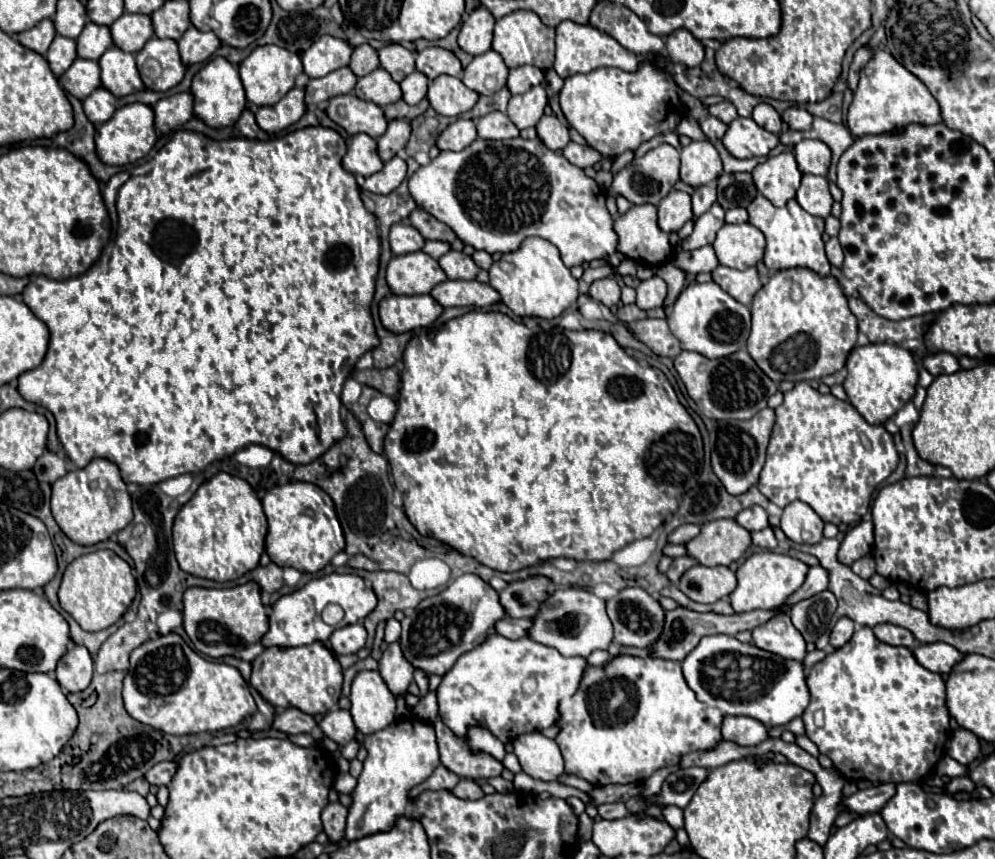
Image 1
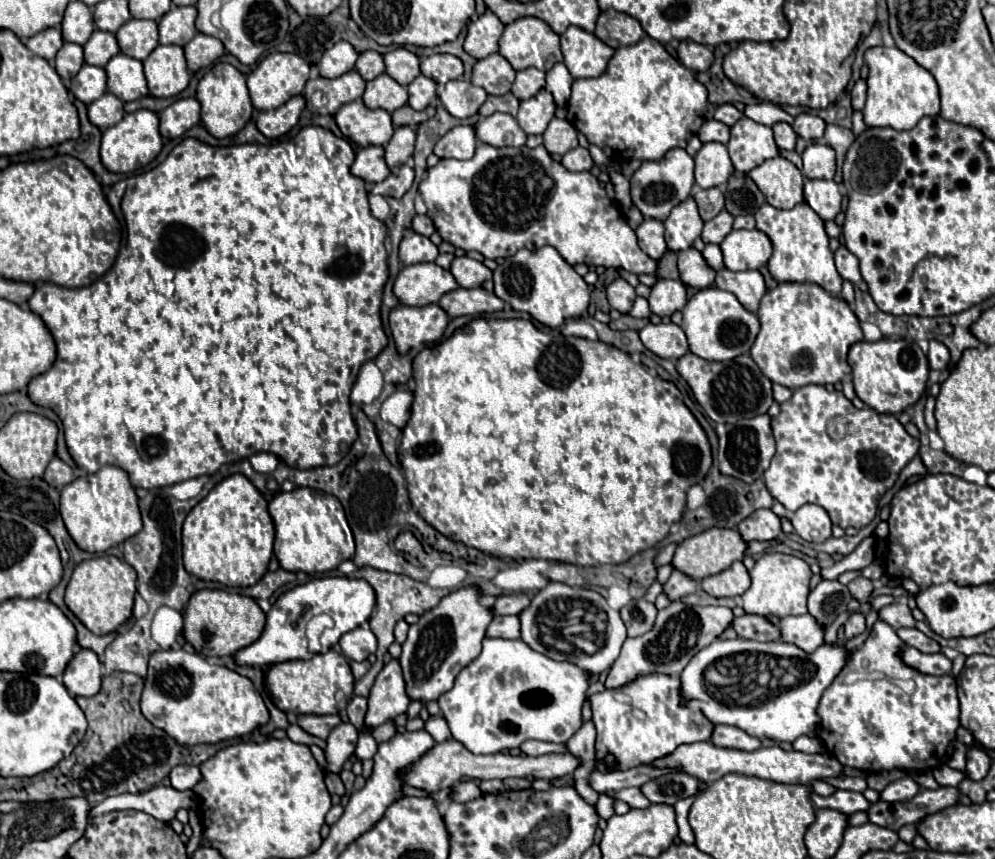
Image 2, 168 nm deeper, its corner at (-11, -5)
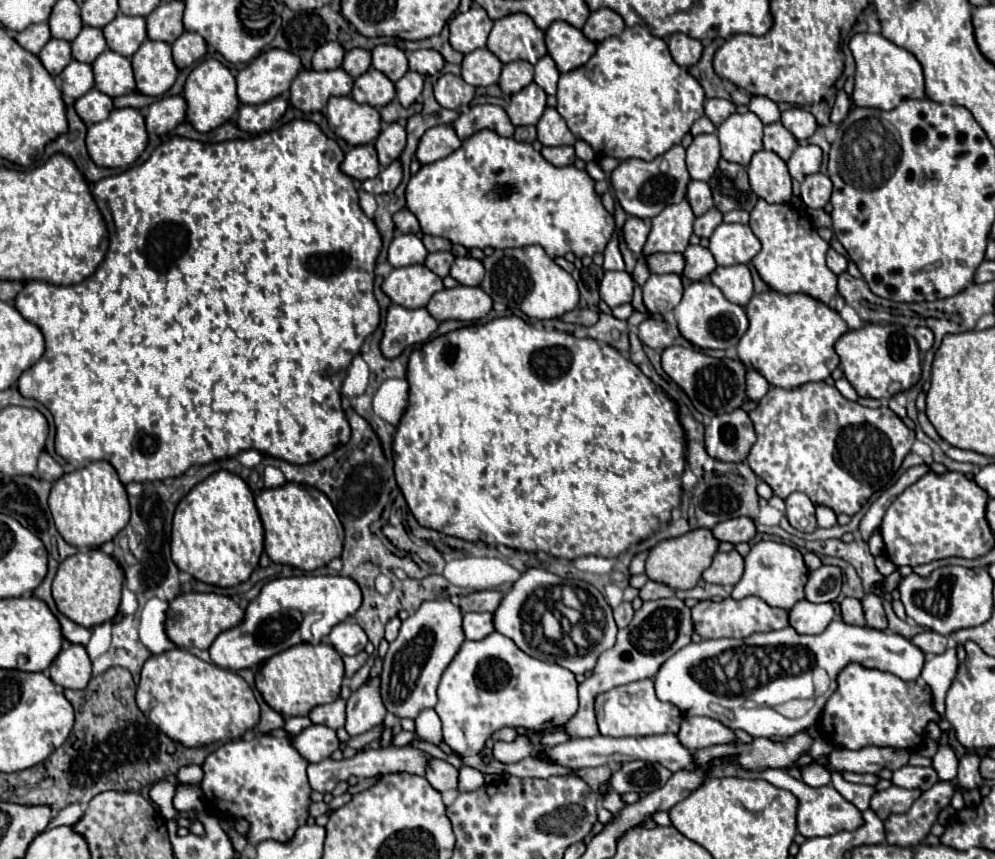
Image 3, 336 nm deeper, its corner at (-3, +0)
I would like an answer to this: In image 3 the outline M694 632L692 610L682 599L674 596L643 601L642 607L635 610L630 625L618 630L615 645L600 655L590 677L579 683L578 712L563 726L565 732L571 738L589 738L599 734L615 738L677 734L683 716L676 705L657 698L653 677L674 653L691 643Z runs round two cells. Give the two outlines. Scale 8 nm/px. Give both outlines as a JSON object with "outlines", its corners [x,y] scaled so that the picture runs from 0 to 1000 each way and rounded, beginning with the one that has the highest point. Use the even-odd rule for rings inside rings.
{"outlines":[[[[680,694],[646,700],[645,707],[638,710],[633,728],[622,732],[618,751],[603,763],[595,785],[581,799],[581,829],[567,844],[574,859],[592,859],[602,856],[598,835],[598,813],[603,807],[614,804],[617,800],[630,797],[636,793],[658,788],[663,776],[695,746],[698,736],[695,710]]],[[[656,789],[636,793],[603,807],[598,813],[597,827],[602,854],[618,859],[680,854],[686,839],[679,821],[660,813]]]]}

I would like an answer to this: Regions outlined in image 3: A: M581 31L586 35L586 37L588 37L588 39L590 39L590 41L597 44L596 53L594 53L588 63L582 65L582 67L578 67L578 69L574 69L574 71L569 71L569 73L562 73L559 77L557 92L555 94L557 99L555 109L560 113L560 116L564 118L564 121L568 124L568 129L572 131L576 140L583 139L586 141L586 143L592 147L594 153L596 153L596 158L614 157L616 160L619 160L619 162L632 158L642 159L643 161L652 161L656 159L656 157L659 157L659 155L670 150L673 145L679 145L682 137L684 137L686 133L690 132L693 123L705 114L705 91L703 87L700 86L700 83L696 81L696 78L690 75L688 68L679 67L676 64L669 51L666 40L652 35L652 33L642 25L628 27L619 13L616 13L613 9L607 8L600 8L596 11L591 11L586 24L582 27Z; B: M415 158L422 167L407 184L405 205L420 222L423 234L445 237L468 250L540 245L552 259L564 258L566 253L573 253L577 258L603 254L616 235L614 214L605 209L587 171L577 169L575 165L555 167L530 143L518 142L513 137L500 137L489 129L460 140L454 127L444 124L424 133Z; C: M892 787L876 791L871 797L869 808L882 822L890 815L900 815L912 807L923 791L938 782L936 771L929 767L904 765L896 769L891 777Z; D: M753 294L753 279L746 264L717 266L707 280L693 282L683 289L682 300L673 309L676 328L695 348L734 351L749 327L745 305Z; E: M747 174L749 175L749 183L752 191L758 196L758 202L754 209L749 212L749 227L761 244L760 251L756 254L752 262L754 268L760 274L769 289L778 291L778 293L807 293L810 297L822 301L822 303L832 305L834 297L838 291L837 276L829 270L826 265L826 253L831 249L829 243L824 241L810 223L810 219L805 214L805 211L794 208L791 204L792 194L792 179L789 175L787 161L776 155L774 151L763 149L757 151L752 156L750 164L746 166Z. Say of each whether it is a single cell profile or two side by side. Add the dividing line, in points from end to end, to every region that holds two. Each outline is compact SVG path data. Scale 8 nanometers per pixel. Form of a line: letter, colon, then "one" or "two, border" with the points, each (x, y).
A: two, border (626, 25), (616, 36), (606, 38), (597, 44)
B: two, border (462, 140), (461, 144), (451, 153), (422, 165)
C: two, border (892, 785), (907, 788), (922, 791)
D: two, border (707, 279), (731, 302), (739, 304), (744, 308)
E: two, border (759, 198), (763, 198), (770, 203), (790, 204)

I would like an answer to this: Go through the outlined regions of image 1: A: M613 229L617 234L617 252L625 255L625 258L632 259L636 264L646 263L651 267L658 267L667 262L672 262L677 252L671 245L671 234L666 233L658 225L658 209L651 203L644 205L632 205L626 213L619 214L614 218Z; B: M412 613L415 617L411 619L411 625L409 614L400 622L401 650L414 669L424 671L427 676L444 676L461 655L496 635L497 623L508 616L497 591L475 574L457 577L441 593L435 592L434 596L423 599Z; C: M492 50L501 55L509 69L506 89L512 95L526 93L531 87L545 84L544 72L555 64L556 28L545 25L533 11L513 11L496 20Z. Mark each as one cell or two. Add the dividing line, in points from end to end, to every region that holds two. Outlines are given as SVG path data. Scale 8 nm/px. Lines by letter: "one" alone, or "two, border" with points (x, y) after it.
A: one
B: one
C: two, border (509, 70), (522, 64), (530, 64), (537, 66), (543, 72)

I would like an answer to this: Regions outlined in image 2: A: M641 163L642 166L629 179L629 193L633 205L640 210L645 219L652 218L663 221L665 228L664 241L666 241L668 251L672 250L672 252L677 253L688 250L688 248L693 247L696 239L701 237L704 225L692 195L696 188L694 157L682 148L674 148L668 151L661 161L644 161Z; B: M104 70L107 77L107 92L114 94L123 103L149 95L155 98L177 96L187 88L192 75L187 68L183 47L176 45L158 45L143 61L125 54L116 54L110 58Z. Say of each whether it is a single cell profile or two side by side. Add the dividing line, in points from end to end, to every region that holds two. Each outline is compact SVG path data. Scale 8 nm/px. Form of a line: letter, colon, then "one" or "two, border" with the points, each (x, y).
A: two, border (691, 195), (678, 203), (663, 220)
B: two, border (143, 61), (142, 71), (149, 94)

